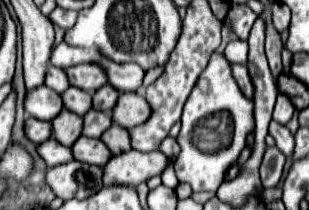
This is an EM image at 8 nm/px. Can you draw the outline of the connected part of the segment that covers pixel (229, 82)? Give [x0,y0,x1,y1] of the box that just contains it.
[174,53,254,191]

